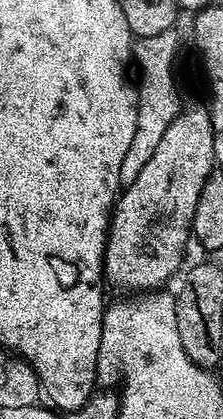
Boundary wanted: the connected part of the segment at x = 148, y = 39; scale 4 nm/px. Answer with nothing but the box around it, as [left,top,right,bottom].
[120,27,183,187]

